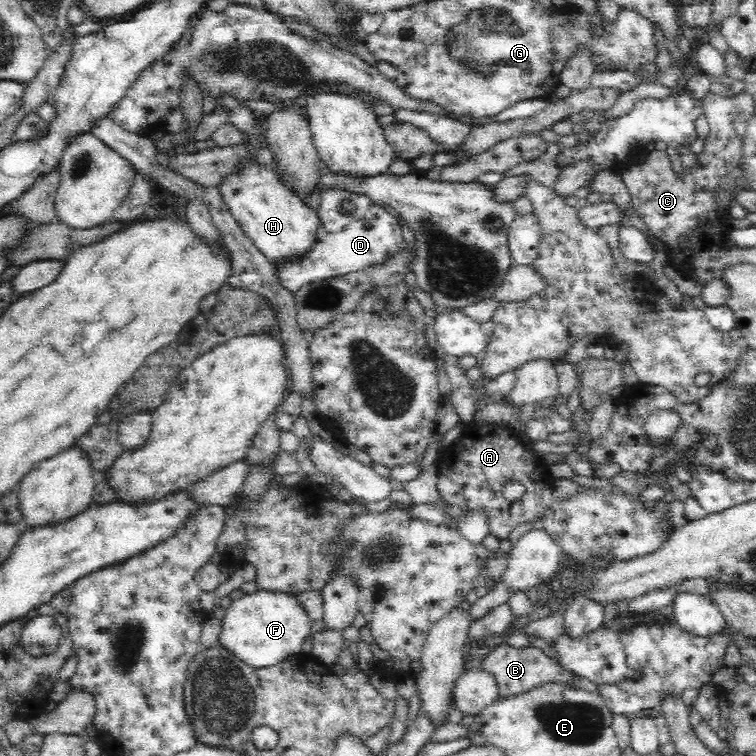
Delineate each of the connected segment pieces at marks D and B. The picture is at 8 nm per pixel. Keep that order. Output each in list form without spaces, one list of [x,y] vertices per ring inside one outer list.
[[[372,204],[362,220],[351,222],[342,232],[329,233],[326,240],[317,241],[304,254],[277,258],[273,269],[284,290],[296,293],[309,282],[382,264],[405,246],[408,243],[404,241],[398,220],[381,205]]]
[[[505,642],[494,647],[478,664],[478,668],[489,672],[496,681],[499,699],[511,698],[537,689],[546,683],[574,683],[575,675],[560,666],[556,659],[546,655],[537,647],[515,648]]]

